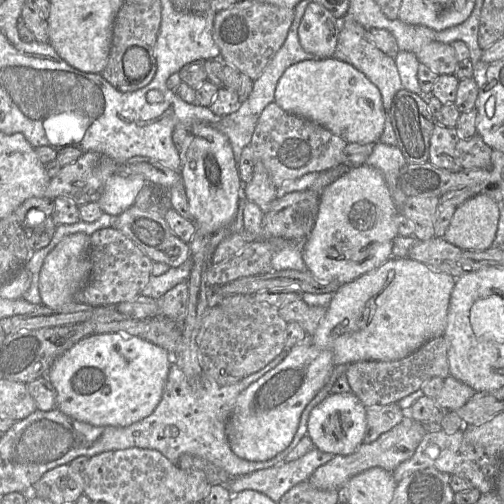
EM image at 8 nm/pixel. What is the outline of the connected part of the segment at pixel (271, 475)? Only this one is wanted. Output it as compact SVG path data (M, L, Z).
M314 448L294 461L282 461L274 467L231 479L226 486L232 493L256 490L278 503L286 492L308 480L318 467L328 463L333 457L331 453Z

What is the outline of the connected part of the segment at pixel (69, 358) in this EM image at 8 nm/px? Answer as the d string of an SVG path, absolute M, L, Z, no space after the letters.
M128 333L89 335L65 351L51 365L47 378L56 391L57 409L94 426L126 427L153 413L161 401L172 359L163 348Z

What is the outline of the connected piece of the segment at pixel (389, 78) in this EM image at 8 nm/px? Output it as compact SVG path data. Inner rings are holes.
M348 13L341 20L341 29L333 58L344 61L362 72L380 91L383 107L390 109L395 94L403 88L394 58L386 55L365 37L366 29Z

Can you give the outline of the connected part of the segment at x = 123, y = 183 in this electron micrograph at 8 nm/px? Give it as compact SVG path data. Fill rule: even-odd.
M112 175L106 182L101 197L97 201L105 214L118 216L135 203L146 181L141 175Z

